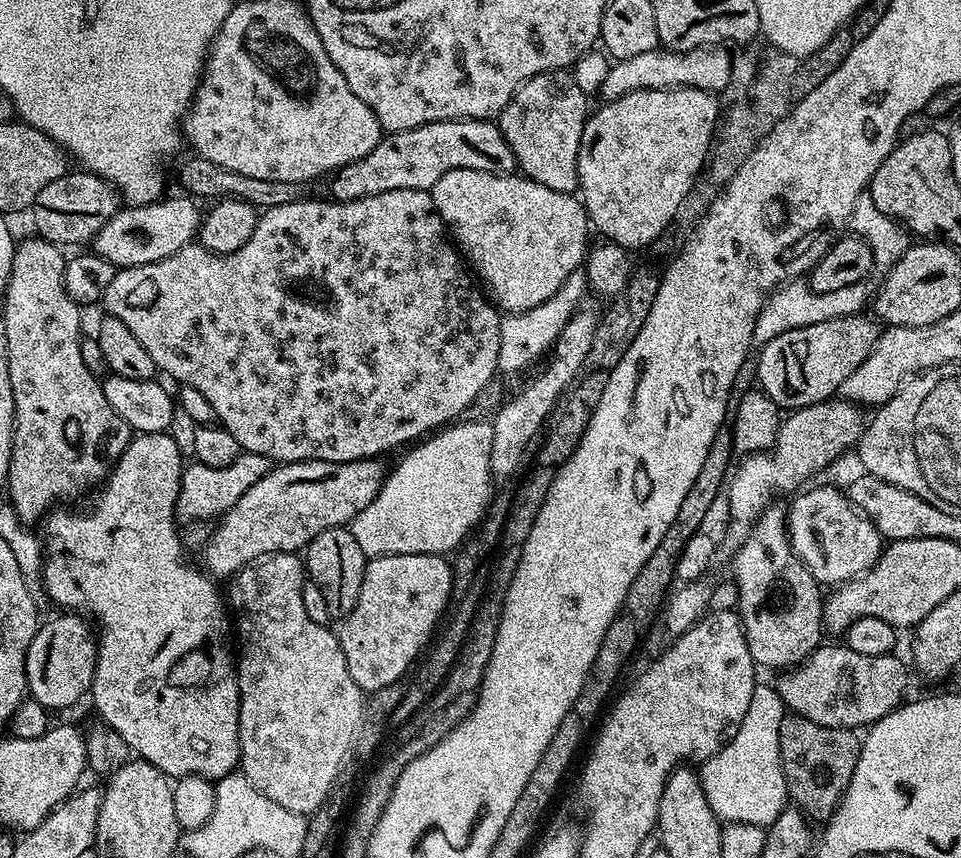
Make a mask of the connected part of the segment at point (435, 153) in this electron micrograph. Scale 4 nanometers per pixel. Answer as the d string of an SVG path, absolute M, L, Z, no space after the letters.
M443 120L430 122L410 130L385 135L360 160L339 169L331 177L333 200L357 200L386 190L429 191L450 170L486 170L512 174L517 171L516 159L500 133L499 123L490 120Z

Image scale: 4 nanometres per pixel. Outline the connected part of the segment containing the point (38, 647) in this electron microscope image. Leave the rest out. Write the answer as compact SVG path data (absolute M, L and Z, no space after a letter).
M80 614L56 616L37 627L34 642L26 654L26 682L28 696L49 710L68 708L89 695L96 673L96 646L94 632L88 629L89 621Z

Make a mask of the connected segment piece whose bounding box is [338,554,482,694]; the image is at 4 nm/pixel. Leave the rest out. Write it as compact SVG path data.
M390 554L389 556L374 556L371 557L365 563L364 566L364 577L362 578L362 586L358 590L358 602L354 606L354 610L350 610L350 614L345 616L342 623L338 628L338 635L340 637L340 645L342 650L346 654L346 662L350 666L350 678L354 678L354 682L358 682L358 686L366 694L371 694L382 690L383 688L390 687L391 684L400 684L403 681L403 676L407 674L408 667L415 665L417 661L421 659L422 654L420 651L427 646L432 640L432 631L440 624L440 619L444 616L444 611L448 608L448 599L451 596L454 597L454 602L456 604L454 608L454 614L458 618L465 618L465 620L471 620L476 616L477 606L480 605L481 595L475 592L467 593L455 593L454 594L454 568L451 563L448 564L443 555L431 556L430 554Z

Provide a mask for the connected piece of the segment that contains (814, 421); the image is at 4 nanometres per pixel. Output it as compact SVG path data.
M833 398L822 404L811 404L789 411L781 419L776 442L771 449L745 455L741 459L744 461L735 465L726 484L728 516L732 521L724 532L724 540L729 544L729 549L740 547L740 543L751 532L752 525L779 497L776 496L779 492L795 493L803 489L815 472L834 463L847 448L855 449L859 445L860 436L866 427L865 417L860 417L859 410L861 411L855 403L843 398Z

